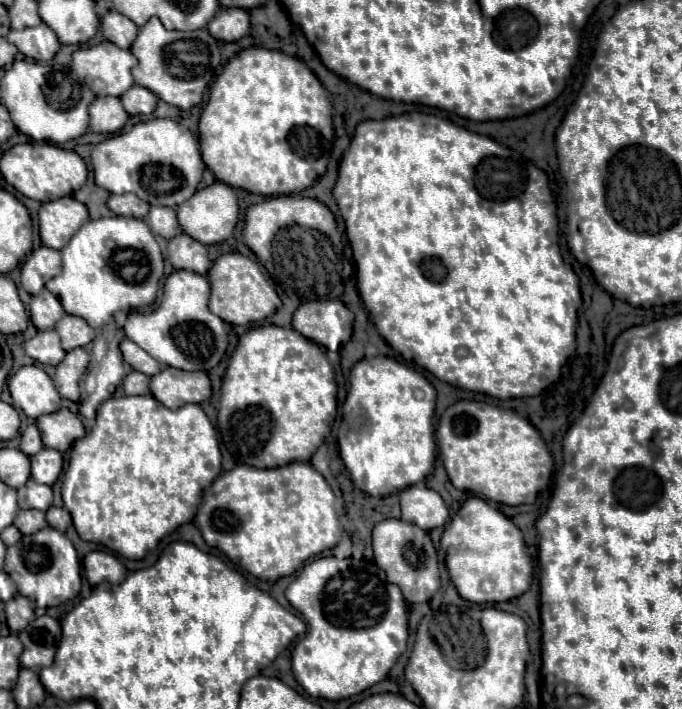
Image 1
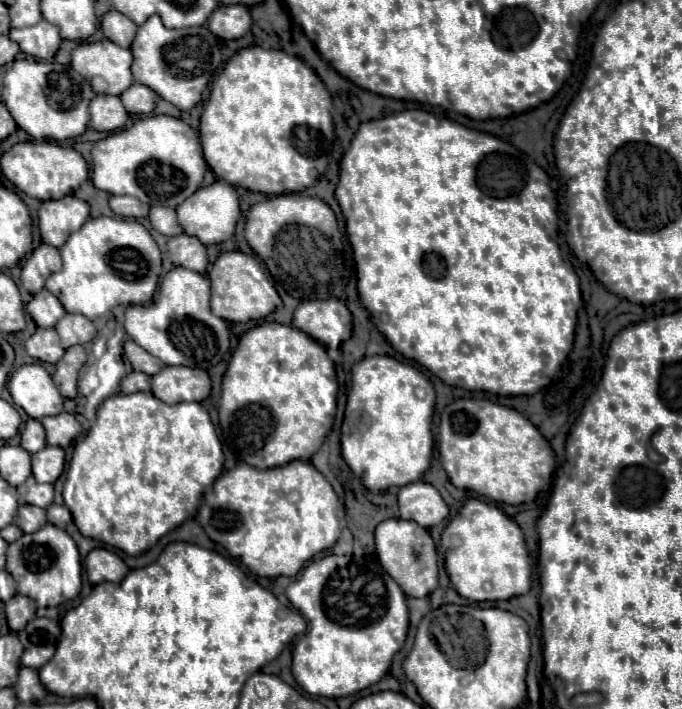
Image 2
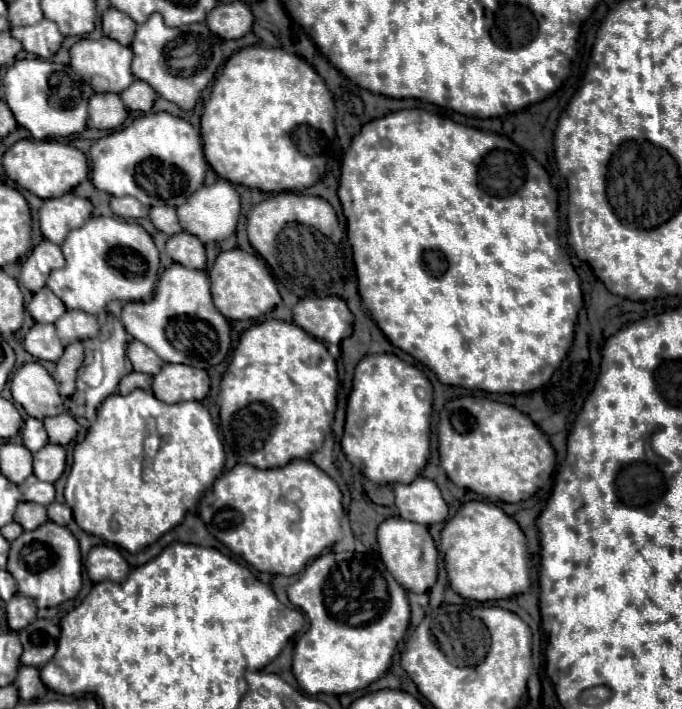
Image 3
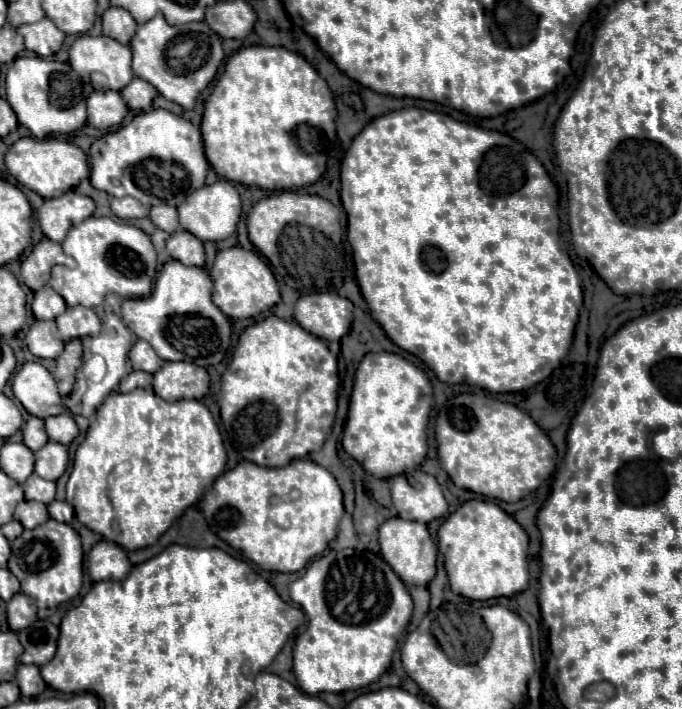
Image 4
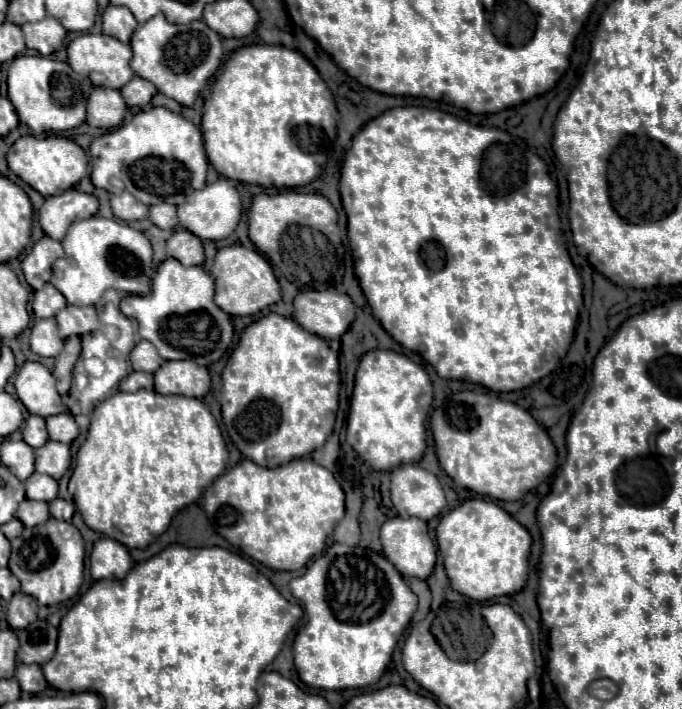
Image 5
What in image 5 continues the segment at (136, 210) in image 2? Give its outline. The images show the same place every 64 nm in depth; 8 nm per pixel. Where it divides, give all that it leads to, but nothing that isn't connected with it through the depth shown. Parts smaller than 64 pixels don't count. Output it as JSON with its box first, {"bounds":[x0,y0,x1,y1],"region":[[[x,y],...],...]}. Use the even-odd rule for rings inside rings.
{"bounds":[110,192,148,222],"region":[[[124,192],[120,196],[112,196],[110,198],[110,206],[112,206],[112,212],[116,218],[120,220],[126,220],[126,222],[132,222],[132,220],[140,220],[140,218],[146,218],[148,216],[148,206],[140,204],[132,194]]]}

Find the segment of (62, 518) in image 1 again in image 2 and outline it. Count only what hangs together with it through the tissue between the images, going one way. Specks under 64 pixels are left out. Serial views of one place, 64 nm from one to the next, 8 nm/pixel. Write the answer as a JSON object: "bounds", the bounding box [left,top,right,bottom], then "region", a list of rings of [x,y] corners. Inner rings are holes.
{"bounds":[48,504,72,528],"region":[[[52,504],[48,508],[48,522],[50,524],[56,524],[58,528],[66,528],[66,524],[72,520],[72,514],[68,512],[66,506],[58,506],[58,504]]]}

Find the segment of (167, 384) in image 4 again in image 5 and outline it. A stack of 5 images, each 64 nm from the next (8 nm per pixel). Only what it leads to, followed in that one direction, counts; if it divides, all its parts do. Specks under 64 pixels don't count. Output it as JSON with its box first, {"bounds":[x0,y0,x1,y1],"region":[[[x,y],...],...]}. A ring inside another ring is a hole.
{"bounds":[154,360,210,398],"region":[[[192,360],[164,362],[154,374],[154,390],[162,396],[178,394],[204,398],[210,390],[210,376],[204,366],[198,366]]]}

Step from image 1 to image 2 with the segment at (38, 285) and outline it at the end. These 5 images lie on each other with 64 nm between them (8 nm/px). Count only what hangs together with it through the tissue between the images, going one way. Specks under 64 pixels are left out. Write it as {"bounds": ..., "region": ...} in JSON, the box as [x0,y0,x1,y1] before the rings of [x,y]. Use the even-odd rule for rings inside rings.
{"bounds":[20,244,62,294],"region":[[[42,244],[38,246],[30,258],[24,262],[22,266],[22,276],[20,276],[20,282],[22,286],[36,294],[44,288],[44,282],[50,274],[58,272],[62,268],[62,258],[60,258],[60,252],[58,248],[52,248],[48,244]]]}

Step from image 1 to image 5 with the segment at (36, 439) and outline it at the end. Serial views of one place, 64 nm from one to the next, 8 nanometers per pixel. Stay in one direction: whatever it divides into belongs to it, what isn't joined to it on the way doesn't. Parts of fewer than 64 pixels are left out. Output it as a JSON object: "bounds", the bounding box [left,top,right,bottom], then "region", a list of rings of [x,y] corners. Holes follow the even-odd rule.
{"bounds":[22,414,48,450],"region":[[[30,414],[28,420],[26,420],[26,424],[24,424],[22,434],[24,434],[24,442],[28,446],[32,446],[34,450],[40,448],[40,446],[44,446],[46,440],[48,440],[48,432],[46,432],[44,418],[40,418],[36,414]]]}

